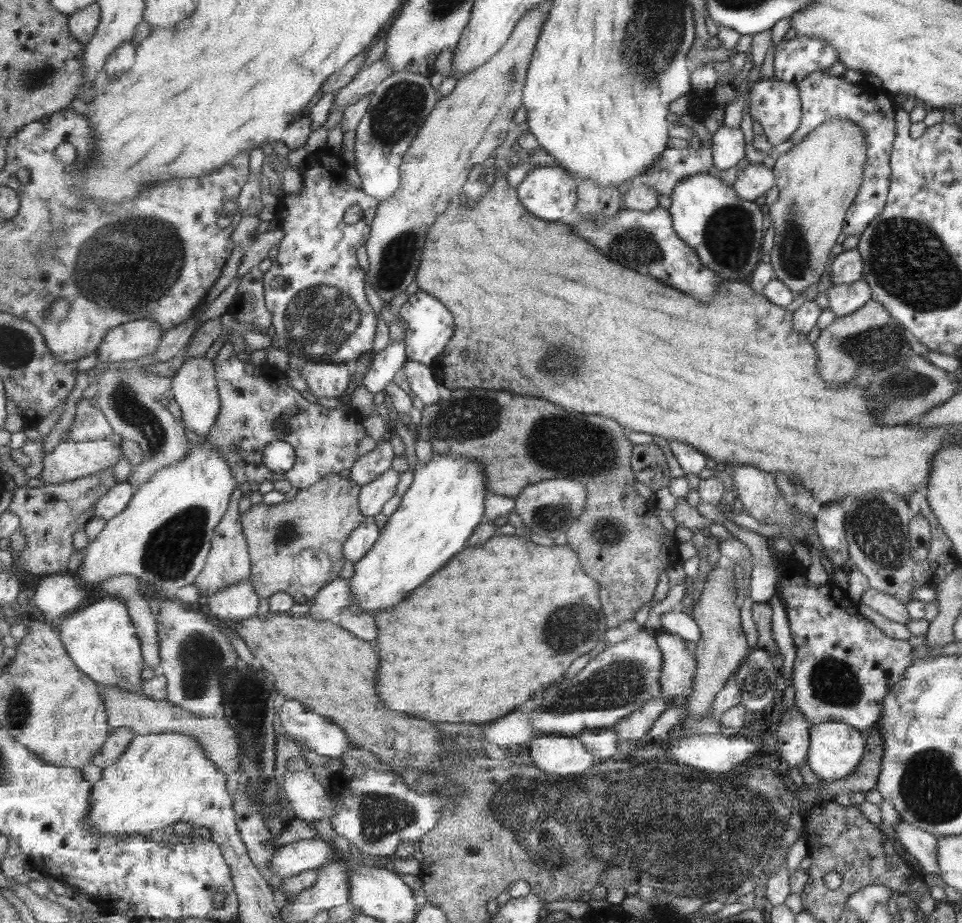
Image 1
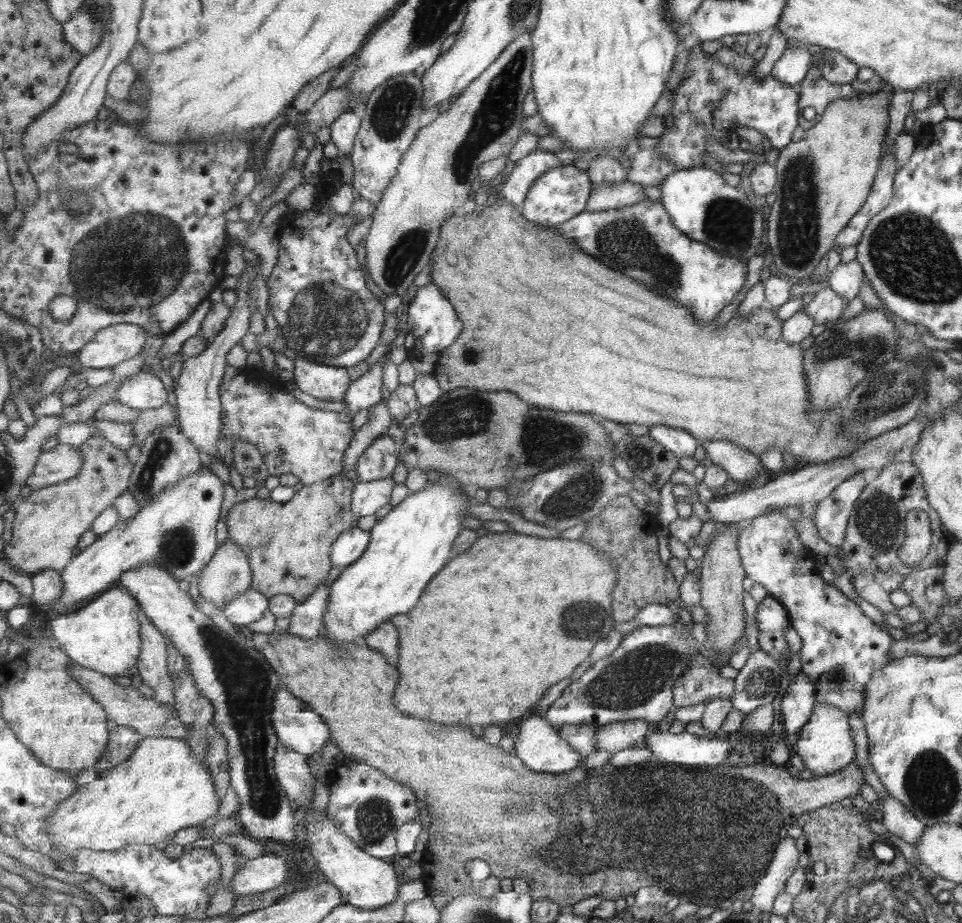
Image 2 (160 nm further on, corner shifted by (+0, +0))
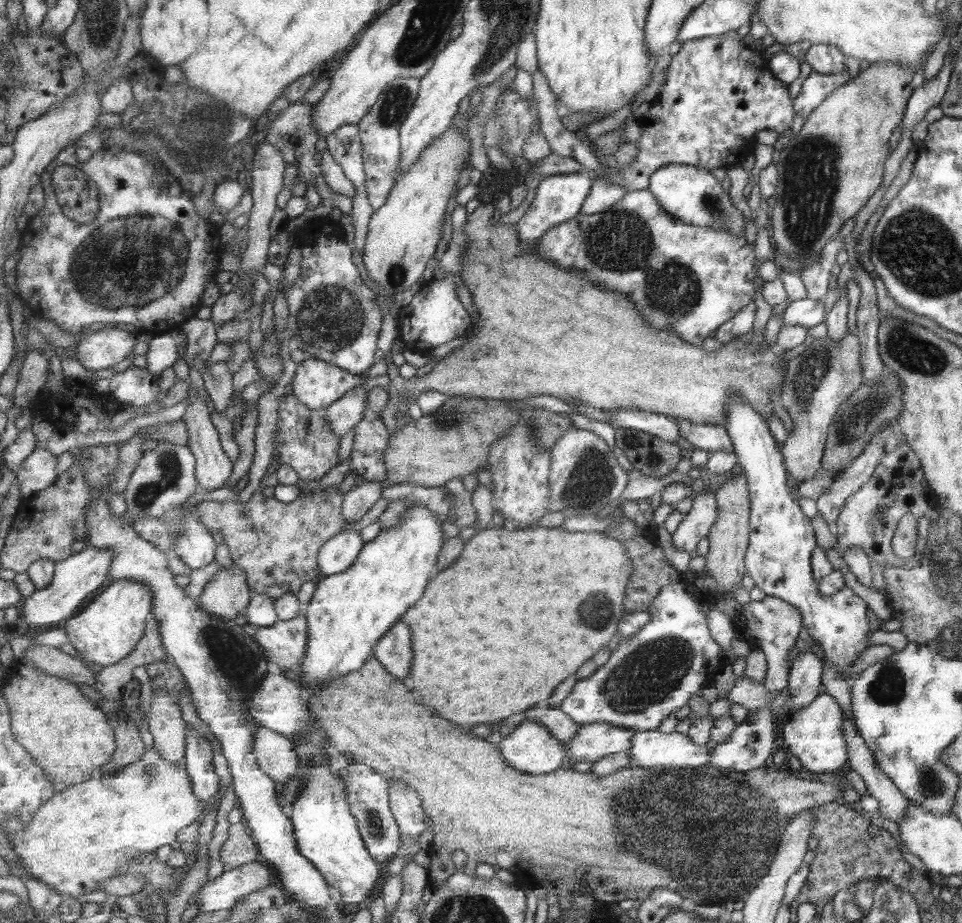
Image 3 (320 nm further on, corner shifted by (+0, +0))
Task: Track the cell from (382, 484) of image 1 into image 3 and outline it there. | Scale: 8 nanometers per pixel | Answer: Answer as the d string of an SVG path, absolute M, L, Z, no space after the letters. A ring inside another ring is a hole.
M366 482L353 488L345 495L344 517L350 523L359 522L377 500L383 498L383 490L379 483Z

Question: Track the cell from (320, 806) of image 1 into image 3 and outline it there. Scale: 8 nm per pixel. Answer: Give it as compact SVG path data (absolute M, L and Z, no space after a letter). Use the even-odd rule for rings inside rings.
M260 726L256 730L256 742L254 745L260 767L280 787L289 778L295 778L301 761L299 761L296 744L293 740L280 732Z

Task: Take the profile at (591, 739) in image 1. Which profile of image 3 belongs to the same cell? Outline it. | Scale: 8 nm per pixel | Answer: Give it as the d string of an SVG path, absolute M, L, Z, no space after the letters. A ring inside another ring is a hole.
M535 705L525 712L525 717L545 725L549 732L564 744L569 744L581 725L577 724L559 706Z

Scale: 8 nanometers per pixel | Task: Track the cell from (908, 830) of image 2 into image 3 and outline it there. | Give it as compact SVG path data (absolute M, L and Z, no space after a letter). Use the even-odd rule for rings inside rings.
M843 716L843 735L849 750L847 769L853 770L861 777L866 792L877 800L877 809L881 812L881 816L897 824L907 806L907 798L878 768L871 752L865 746L865 741L856 731L856 726L849 719L845 719L845 716Z

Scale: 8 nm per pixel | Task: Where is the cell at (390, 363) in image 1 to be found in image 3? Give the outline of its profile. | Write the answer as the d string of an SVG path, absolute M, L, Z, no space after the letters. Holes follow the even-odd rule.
M363 384L350 390L343 398L328 406L328 419L332 421L332 431L343 438L361 422L368 404L369 390Z

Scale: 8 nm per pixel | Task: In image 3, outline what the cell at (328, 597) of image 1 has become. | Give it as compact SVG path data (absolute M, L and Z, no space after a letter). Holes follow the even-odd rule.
M301 607L295 619L280 619L273 626L260 627L253 637L281 672L292 672L302 664L308 651L307 610Z

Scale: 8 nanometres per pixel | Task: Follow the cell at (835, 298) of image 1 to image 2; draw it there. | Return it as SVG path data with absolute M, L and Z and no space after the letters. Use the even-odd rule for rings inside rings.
M825 287L814 294L812 300L799 308L813 324L824 324L827 321L836 321L846 307L847 302L837 296L829 287Z

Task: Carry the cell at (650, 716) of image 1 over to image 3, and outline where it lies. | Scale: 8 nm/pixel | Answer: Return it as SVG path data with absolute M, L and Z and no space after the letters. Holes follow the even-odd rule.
M611 723L582 725L569 744L568 763L590 762L633 748L635 730Z

